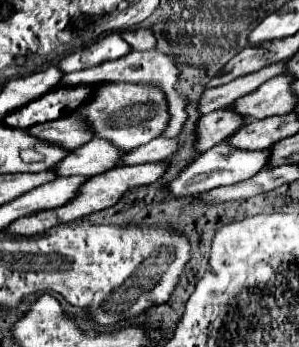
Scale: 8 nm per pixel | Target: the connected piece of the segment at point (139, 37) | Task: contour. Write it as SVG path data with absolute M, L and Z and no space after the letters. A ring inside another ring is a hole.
M135 27L135 29L129 29L123 33L123 39L131 45L131 49L135 51L149 51L157 45L157 39L155 39L155 33L153 29L147 29L147 27Z

